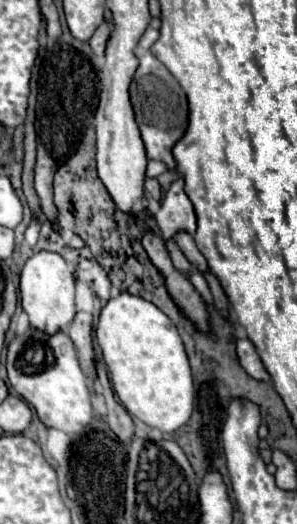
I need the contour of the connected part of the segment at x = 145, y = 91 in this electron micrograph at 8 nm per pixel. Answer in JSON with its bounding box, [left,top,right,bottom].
[131,26,189,170]

